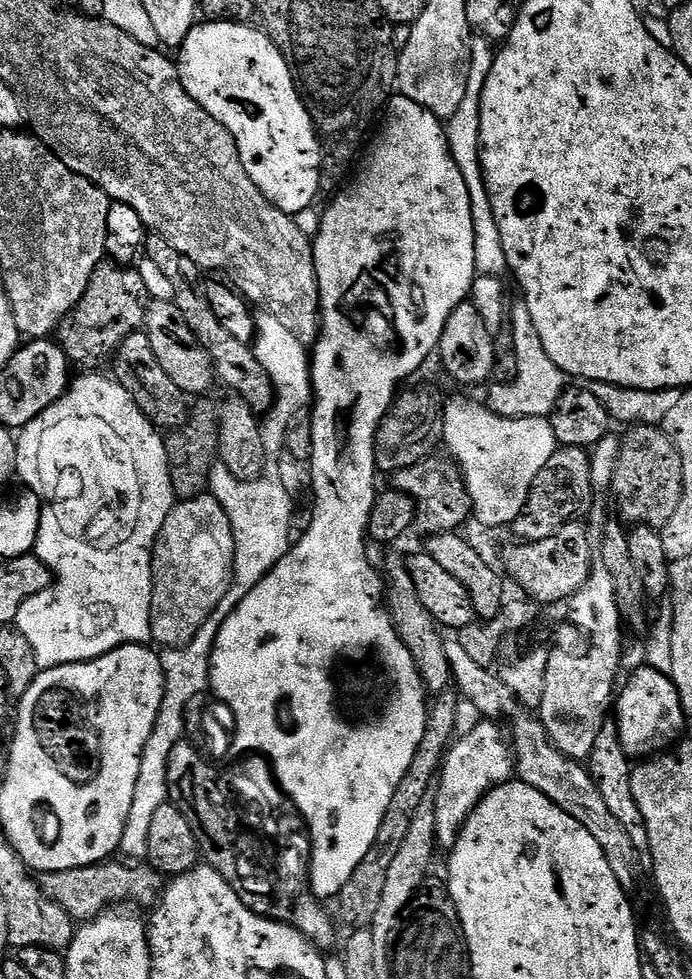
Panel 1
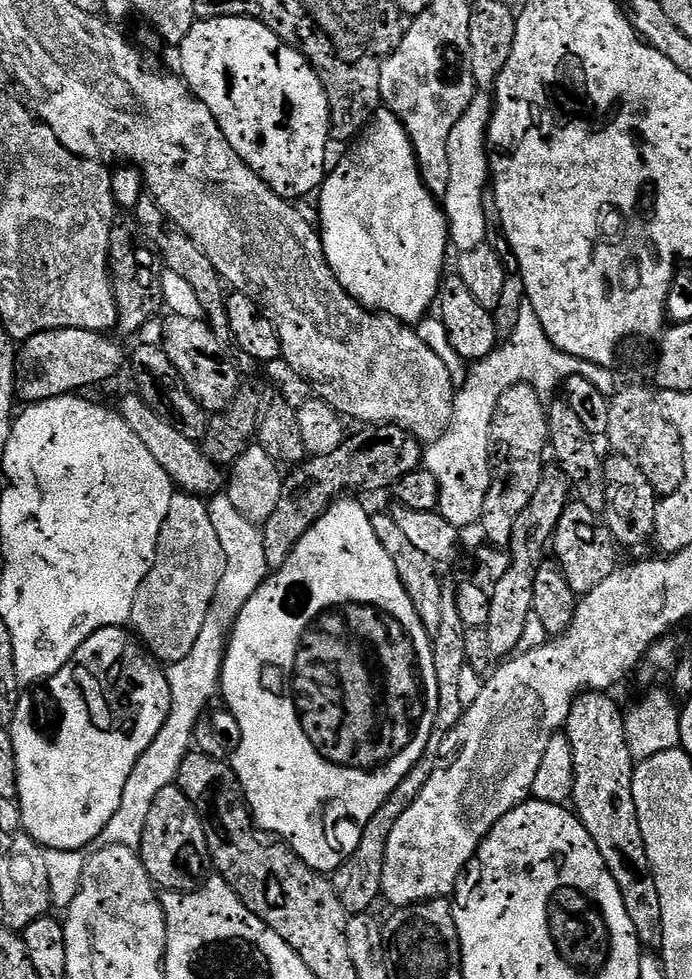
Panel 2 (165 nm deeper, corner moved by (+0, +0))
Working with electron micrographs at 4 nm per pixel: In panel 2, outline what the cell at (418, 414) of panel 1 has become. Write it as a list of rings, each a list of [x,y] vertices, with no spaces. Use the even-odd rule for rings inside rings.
[[[373,424],[364,426],[356,432],[349,435],[334,450],[334,454],[329,456],[308,456],[303,464],[295,465],[291,469],[292,473],[284,476],[284,485],[282,486],[282,495],[278,497],[278,507],[275,508],[274,514],[264,521],[262,525],[262,546],[266,550],[266,562],[269,569],[275,570],[282,567],[290,558],[294,546],[322,518],[322,514],[329,508],[337,498],[345,494],[360,494],[356,492],[380,492],[383,488],[391,489],[400,481],[402,477],[411,472],[415,472],[422,464],[422,444],[417,440],[407,428],[399,428],[396,424]]]

